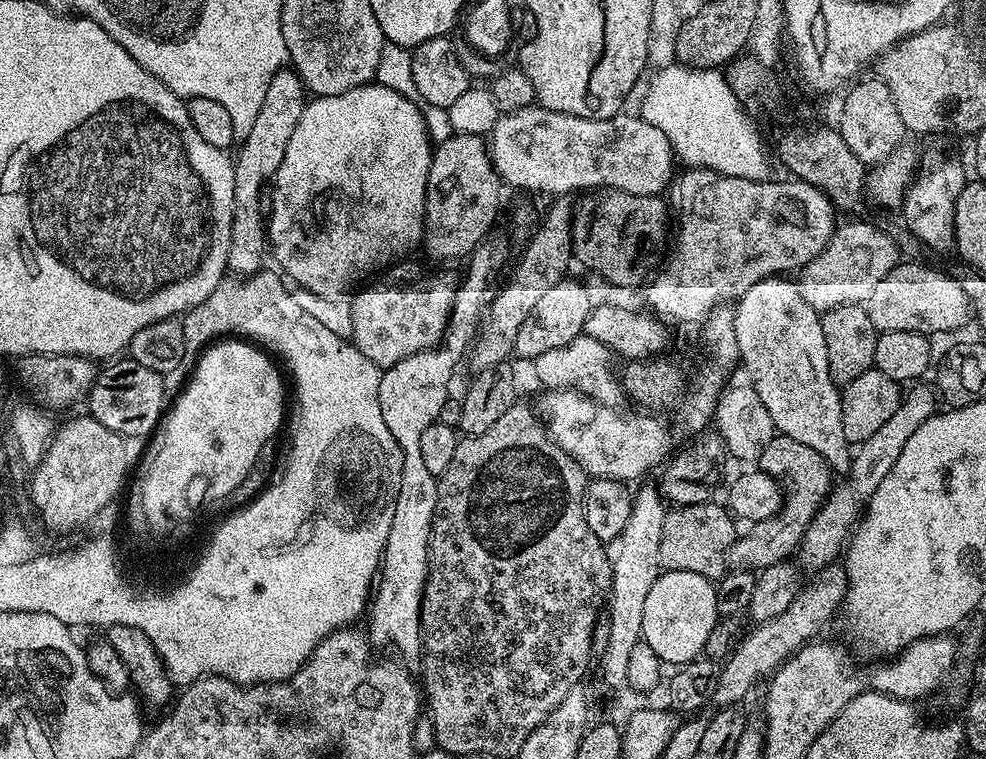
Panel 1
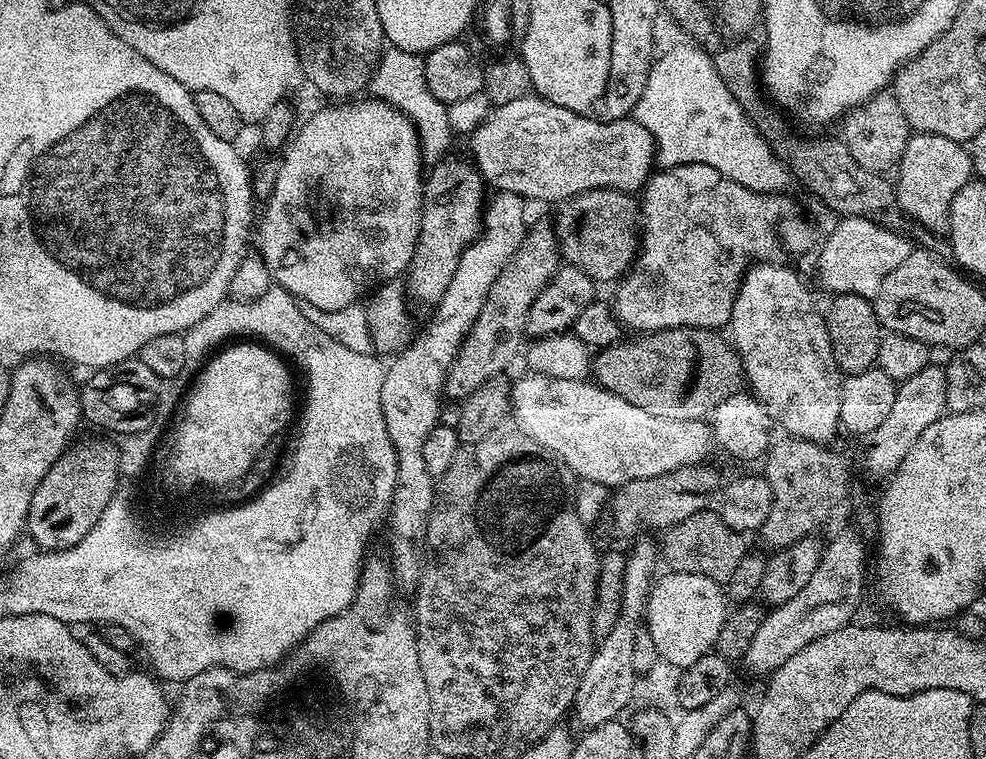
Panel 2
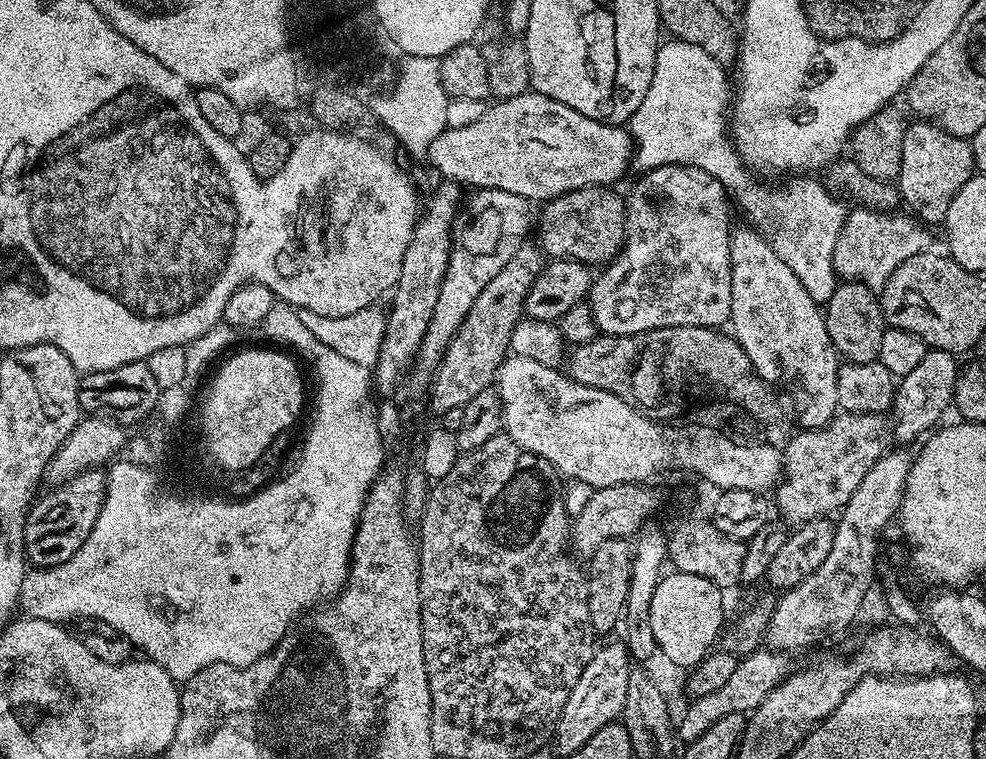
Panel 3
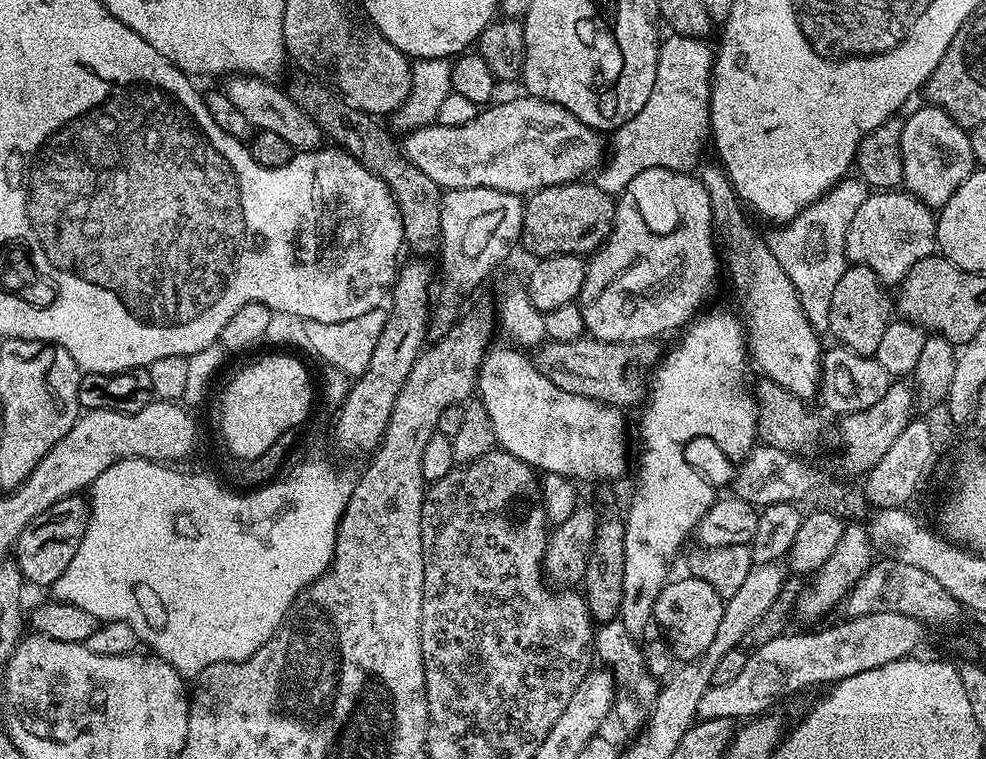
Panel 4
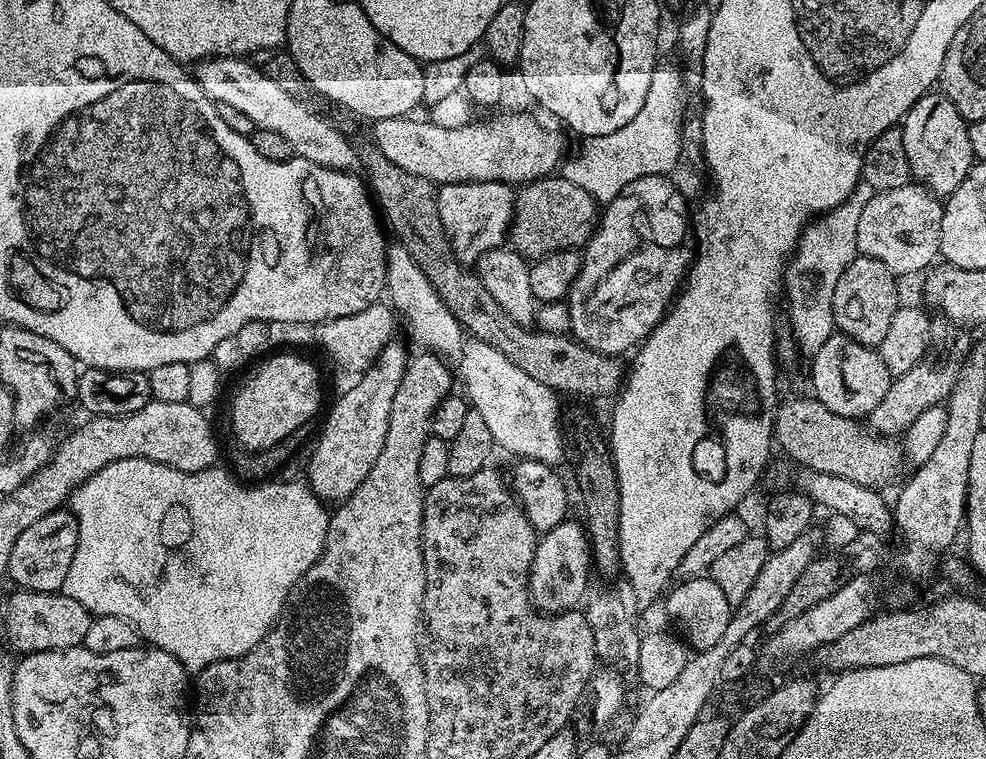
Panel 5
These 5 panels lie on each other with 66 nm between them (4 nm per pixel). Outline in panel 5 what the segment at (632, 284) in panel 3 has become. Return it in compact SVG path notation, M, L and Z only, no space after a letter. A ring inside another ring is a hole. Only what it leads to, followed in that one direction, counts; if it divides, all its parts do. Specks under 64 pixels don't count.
M647 176L630 182L618 198L607 201L596 232L582 249L578 278L574 278L566 303L572 339L590 350L617 358L623 357L623 352L631 353L659 326L688 275L693 253L680 244L672 244L672 236L684 232L684 196L670 181L668 176Z

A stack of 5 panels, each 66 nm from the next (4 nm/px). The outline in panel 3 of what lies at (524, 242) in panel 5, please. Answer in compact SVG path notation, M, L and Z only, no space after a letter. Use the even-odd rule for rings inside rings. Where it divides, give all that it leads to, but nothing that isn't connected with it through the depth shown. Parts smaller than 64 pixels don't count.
M612 186L583 188L547 201L541 207L544 208L541 212L539 209L538 223L534 228L534 236L537 236L535 239L538 241L541 253L554 260L577 260L589 266L603 266L613 260L624 246L624 210L626 207L625 197L619 196L616 191L617 189Z

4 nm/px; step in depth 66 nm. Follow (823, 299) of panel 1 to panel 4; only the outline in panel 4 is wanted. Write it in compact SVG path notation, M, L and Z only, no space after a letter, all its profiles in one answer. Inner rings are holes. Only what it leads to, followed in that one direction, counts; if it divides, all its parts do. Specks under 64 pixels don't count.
M876 190L858 206L850 230L846 230L846 254L853 264L870 266L885 286L899 286L922 258L937 251L936 217L933 209L907 190Z

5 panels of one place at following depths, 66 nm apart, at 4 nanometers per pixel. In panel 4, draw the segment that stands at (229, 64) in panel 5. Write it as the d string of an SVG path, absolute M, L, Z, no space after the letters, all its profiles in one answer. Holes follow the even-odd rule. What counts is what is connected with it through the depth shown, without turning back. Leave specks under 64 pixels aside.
M233 74L227 77L225 84L228 85L223 85L222 90L228 95L230 102L234 102L234 106L238 106L238 110L242 110L246 122L250 122L253 129L278 134L285 142L290 142L290 146L294 150L311 152L321 147L320 127L290 99L287 91L281 85L279 88L279 83L263 80L257 76Z

